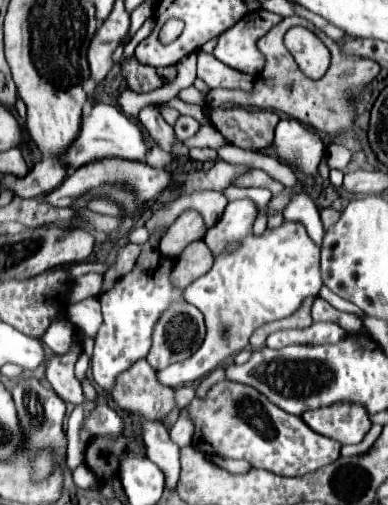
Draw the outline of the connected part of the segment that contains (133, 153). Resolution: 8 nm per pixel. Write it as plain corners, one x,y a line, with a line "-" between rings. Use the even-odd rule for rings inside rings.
100,102
100,104
92,106
92,112
88,116
84,116
80,134
78,134
76,142
64,154
64,162
68,164
70,172
76,170
78,166
84,166
86,162
92,162
92,160
98,160
104,156
118,156
118,158
144,162
146,156
150,154
150,150
152,150
152,142
150,142
150,138
146,138
146,134
142,132
142,128
138,126
138,122
134,118
130,120
114,104

